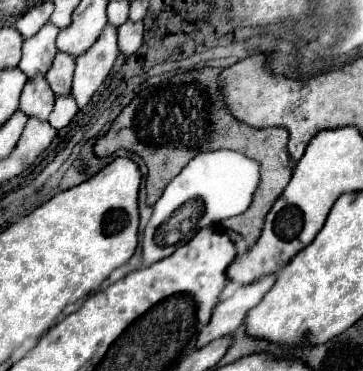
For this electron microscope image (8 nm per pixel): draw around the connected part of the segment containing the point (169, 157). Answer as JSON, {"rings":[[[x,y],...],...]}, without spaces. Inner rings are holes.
{"rings":[[[201,68],[185,74],[177,74],[169,78],[167,82],[161,82],[159,86],[143,88],[113,120],[109,132],[95,142],[95,156],[111,156],[117,148],[123,148],[127,152],[133,152],[143,158],[147,166],[147,206],[153,206],[161,194],[163,188],[187,166],[187,162],[197,152],[209,152],[209,150],[235,150],[245,154],[247,158],[253,158],[261,164],[261,182],[255,190],[253,202],[245,214],[237,218],[227,218],[221,222],[223,230],[233,230],[241,236],[253,236],[261,232],[263,218],[273,206],[273,202],[281,196],[283,188],[289,184],[293,174],[293,162],[287,154],[287,140],[289,134],[283,128],[251,128],[243,122],[237,122],[223,104],[217,76],[219,68]]]}

